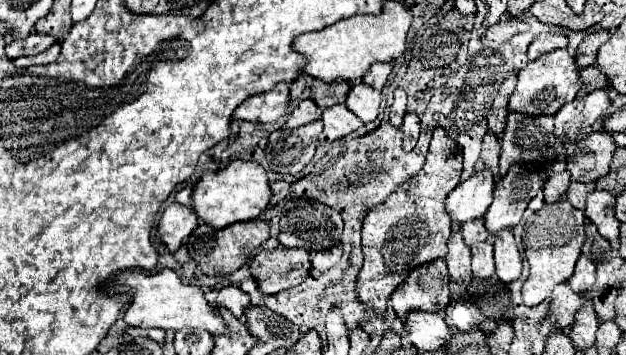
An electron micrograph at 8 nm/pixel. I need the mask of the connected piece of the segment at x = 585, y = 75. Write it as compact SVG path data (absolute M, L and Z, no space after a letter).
M587 66L585 70L581 70L581 78L583 78L583 90L579 92L579 96L585 96L587 92L595 90L595 88L607 88L607 78L605 72L601 72L601 68L597 66Z

